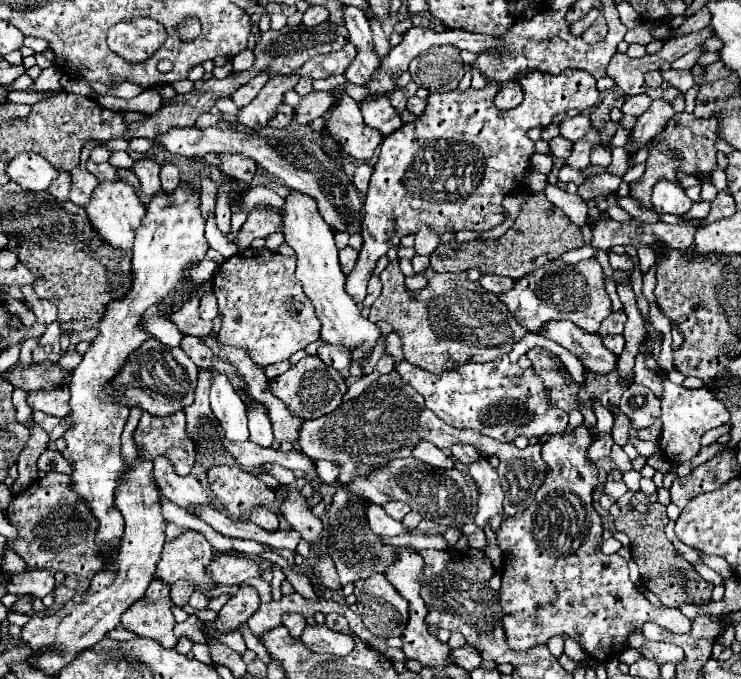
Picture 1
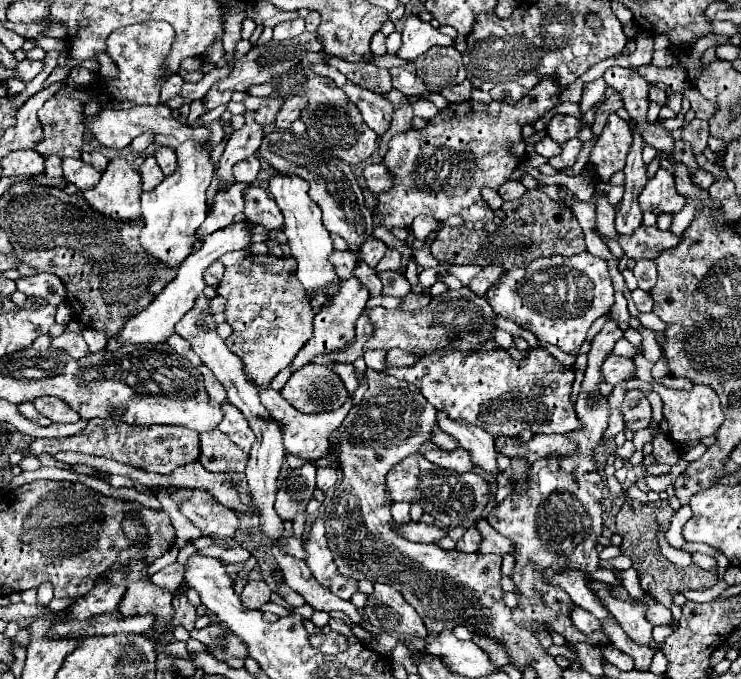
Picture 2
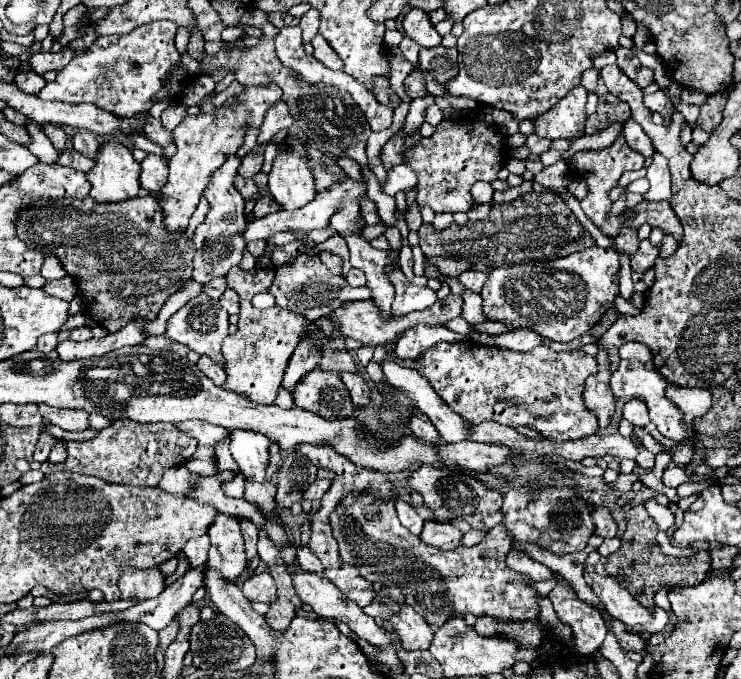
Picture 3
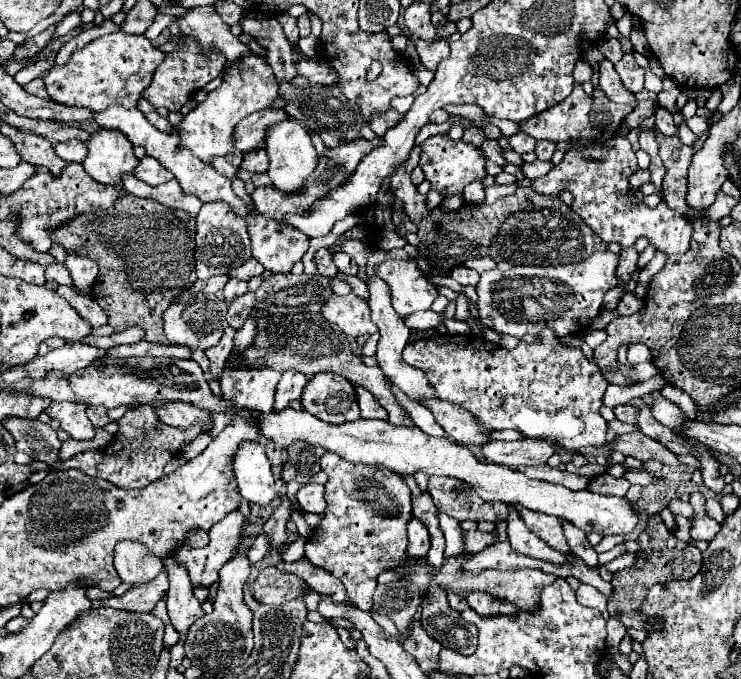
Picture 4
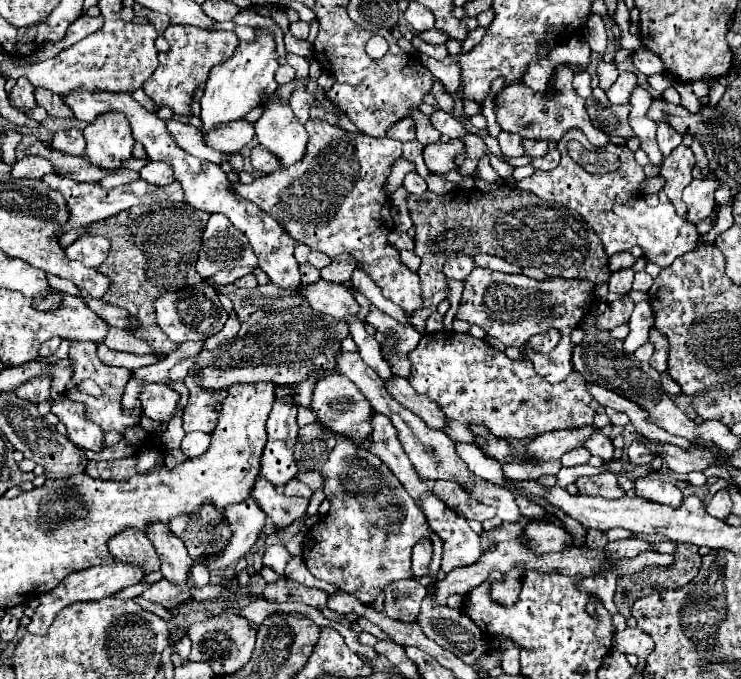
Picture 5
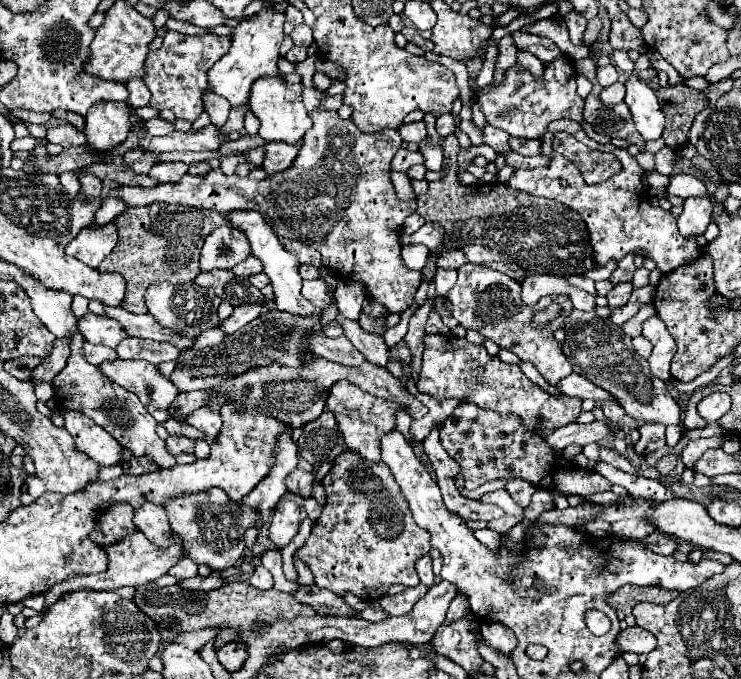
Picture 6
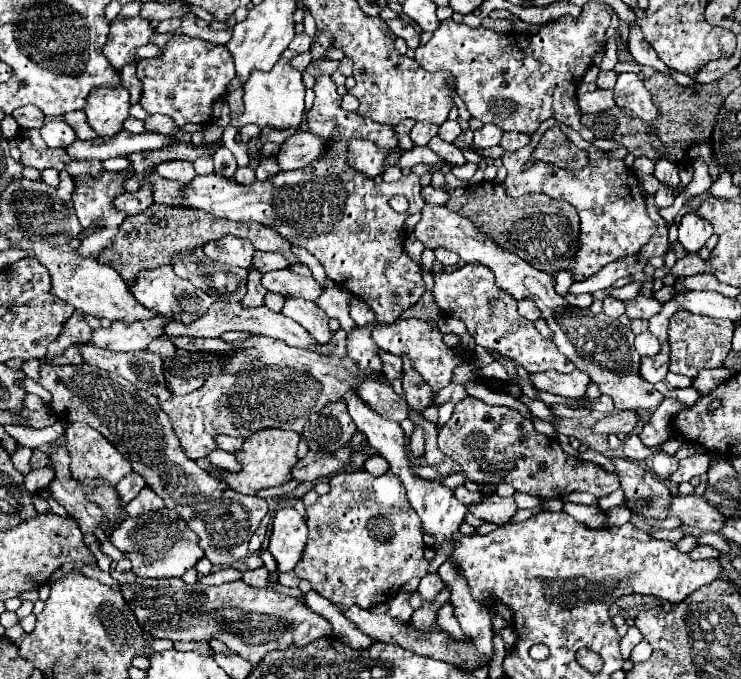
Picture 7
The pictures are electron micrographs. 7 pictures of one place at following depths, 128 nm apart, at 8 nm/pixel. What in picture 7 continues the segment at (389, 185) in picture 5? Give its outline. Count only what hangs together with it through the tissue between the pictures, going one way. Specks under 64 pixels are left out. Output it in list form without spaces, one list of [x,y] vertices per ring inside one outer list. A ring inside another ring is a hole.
[[[414,146],[412,150],[408,150],[402,158],[400,158],[400,162],[398,162],[398,166],[400,168],[404,168],[404,166],[408,166],[408,168],[412,168],[412,166],[416,166],[416,164],[444,164],[446,160],[442,158],[442,156],[438,156],[436,152],[432,152],[428,146],[424,146],[424,148],[418,148],[418,146]]]

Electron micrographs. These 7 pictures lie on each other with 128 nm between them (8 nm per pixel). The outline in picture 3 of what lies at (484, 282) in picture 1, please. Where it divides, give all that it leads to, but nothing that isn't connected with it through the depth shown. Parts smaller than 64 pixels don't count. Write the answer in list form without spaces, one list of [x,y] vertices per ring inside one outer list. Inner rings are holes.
[[[468,270],[468,272],[462,272],[460,274],[460,282],[472,290],[472,292],[480,292],[480,288],[484,286],[484,280],[486,280],[486,272],[478,272],[478,270]]]

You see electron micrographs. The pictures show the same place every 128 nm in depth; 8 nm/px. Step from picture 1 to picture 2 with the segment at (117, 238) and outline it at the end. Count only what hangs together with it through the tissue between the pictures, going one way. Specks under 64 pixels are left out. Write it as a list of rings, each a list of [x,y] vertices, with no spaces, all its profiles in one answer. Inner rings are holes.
[[[114,156],[102,172],[100,182],[94,188],[84,190],[84,198],[96,212],[120,220],[130,220],[142,214],[140,194],[140,174],[124,156]]]

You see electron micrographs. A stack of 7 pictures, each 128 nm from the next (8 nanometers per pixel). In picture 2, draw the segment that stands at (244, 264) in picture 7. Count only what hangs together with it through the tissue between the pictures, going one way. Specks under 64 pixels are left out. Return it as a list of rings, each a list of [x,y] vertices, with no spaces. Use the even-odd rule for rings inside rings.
[[[246,112],[246,126],[236,130],[226,144],[226,150],[218,162],[218,186],[216,192],[228,190],[236,180],[232,176],[232,166],[248,156],[252,156],[262,142],[262,126],[254,122],[254,112]],[[212,262],[206,270],[204,270],[204,282],[206,286],[218,286],[220,280],[224,276],[224,264],[222,262]]]

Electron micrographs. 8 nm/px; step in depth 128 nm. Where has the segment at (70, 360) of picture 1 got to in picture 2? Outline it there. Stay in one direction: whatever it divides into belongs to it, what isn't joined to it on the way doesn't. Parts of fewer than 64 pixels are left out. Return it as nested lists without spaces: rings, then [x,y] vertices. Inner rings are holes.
[[[64,332],[62,336],[52,339],[51,344],[59,344],[59,347],[66,349],[72,358],[82,358],[88,354],[88,346],[86,346],[82,334],[78,334],[78,332]]]

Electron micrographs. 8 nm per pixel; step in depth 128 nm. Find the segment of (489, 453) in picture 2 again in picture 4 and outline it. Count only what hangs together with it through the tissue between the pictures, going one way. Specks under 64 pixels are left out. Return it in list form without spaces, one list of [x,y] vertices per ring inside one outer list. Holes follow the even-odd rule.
[[[370,248],[368,250],[368,266],[366,266],[366,272],[368,272],[368,290],[370,290],[370,310],[372,310],[372,322],[380,328],[380,340],[378,340],[378,346],[376,346],[376,358],[378,358],[378,366],[382,368],[382,372],[396,384],[400,386],[414,402],[418,402],[420,396],[434,396],[432,394],[432,388],[424,376],[424,372],[408,366],[404,360],[402,360],[402,350],[404,346],[408,344],[408,338],[410,338],[410,330],[404,326],[402,318],[394,312],[392,308],[392,302],[390,302],[390,296],[388,296],[388,286],[384,286],[380,282],[380,278],[376,276],[374,272],[374,266],[376,262],[380,264],[380,260],[384,260],[384,256],[394,256],[394,258],[406,258],[406,250],[396,250],[396,252],[384,252],[380,248]]]

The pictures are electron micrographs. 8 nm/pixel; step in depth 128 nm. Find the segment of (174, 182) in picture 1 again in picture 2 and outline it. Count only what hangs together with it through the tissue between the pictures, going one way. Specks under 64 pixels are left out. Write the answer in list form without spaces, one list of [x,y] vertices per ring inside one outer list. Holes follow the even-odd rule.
[[[160,146],[160,148],[156,148],[154,156],[156,156],[156,160],[158,160],[158,164],[166,176],[176,170],[176,154],[172,152],[172,148]]]

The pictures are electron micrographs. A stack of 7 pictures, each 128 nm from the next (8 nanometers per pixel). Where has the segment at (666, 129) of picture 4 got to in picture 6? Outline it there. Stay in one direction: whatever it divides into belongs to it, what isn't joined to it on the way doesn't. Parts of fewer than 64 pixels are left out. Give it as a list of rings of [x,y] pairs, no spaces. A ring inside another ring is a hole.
[[[662,148],[660,152],[656,152],[656,172],[670,176],[672,174],[672,166],[674,166],[674,156],[676,152],[672,148]]]

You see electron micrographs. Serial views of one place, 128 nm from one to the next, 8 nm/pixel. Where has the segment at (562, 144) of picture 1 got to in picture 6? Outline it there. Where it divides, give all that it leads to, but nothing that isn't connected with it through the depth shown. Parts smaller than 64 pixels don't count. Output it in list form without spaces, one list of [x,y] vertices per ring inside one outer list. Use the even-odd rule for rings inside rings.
[[[486,126],[482,132],[484,132],[484,144],[494,148],[496,152],[508,152],[508,134],[506,132],[500,132],[498,128],[492,128],[492,126]]]

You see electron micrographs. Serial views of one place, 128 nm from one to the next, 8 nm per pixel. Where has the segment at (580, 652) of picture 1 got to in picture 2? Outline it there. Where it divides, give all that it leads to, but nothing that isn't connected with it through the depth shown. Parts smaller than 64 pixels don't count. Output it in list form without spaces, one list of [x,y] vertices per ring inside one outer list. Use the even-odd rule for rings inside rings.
[[[554,644],[546,650],[546,654],[548,654],[548,656],[561,655],[571,661],[574,661],[577,658],[577,654],[572,650],[572,648],[568,648],[566,646],[554,646]]]

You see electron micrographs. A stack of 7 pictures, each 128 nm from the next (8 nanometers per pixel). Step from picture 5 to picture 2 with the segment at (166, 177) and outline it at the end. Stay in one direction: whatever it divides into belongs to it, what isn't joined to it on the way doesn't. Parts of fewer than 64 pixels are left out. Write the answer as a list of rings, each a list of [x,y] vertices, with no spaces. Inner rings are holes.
[[[148,156],[146,162],[138,170],[140,170],[140,176],[142,176],[142,188],[144,190],[152,190],[160,184],[160,180],[164,180],[164,174],[162,174],[154,156]]]

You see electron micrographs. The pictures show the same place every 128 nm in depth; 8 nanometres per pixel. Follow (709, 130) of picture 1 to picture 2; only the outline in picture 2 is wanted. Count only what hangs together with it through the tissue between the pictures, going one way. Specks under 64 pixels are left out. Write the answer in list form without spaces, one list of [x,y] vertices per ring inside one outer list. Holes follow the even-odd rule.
[[[696,118],[688,126],[684,126],[682,138],[686,142],[690,142],[690,146],[692,146],[694,152],[704,152],[704,148],[708,146],[708,122]]]

